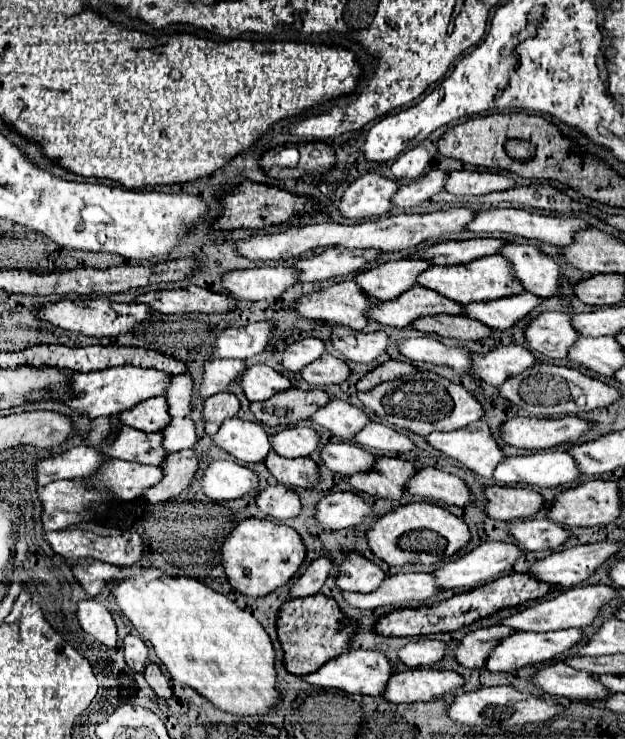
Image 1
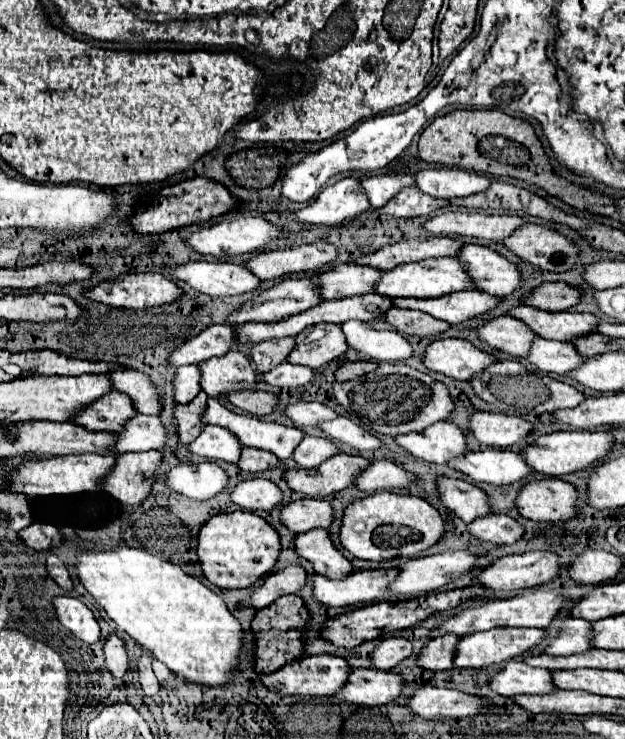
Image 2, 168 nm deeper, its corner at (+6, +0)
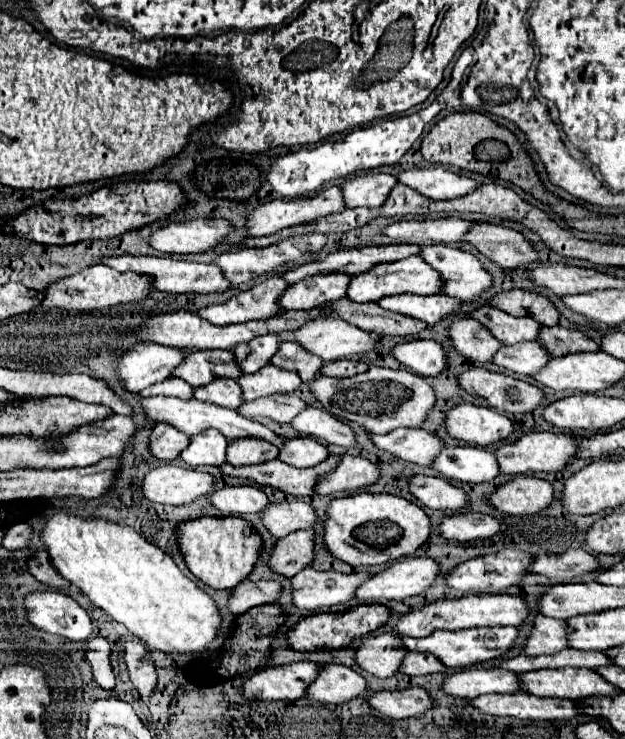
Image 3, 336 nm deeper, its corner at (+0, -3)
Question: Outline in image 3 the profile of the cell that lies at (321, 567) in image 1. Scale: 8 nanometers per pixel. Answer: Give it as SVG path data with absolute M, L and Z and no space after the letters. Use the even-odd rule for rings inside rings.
M245 579L233 589L233 595L229 599L229 609L235 615L241 615L253 607L265 605L265 603L275 603L279 599L281 583L279 581L249 581Z

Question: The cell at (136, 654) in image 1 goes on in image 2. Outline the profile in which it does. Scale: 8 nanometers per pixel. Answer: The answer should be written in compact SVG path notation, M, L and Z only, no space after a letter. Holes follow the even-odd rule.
M115 634L107 636L105 644L103 644L103 652L105 652L107 670L111 672L111 676L121 678L127 672L127 664L129 664L127 662L127 652L123 648L123 640Z

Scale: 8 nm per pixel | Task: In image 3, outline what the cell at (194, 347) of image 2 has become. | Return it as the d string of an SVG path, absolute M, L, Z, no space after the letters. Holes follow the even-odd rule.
M159 343L139 345L123 355L119 377L129 391L141 391L171 377L169 371L173 371L187 353L189 351L177 351L177 347L161 347Z

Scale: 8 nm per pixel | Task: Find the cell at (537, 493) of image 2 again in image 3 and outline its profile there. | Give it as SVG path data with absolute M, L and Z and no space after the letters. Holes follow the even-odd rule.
M527 475L501 485L493 495L489 495L489 501L501 513L535 515L555 501L555 493L549 481Z

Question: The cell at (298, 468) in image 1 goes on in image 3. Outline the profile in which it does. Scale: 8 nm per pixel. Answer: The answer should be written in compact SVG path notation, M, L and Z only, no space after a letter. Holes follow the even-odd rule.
M237 439L231 441L227 447L227 463L233 467L245 467L245 465L257 465L265 461L277 459L277 447L263 441L263 439Z

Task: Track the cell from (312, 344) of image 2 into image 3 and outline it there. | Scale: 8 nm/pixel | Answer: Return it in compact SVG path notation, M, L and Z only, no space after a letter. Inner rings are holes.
M281 343L271 363L281 369L295 371L303 381L313 381L325 365L325 361L317 359L317 355L309 355L309 351L305 351L305 347L297 343Z

